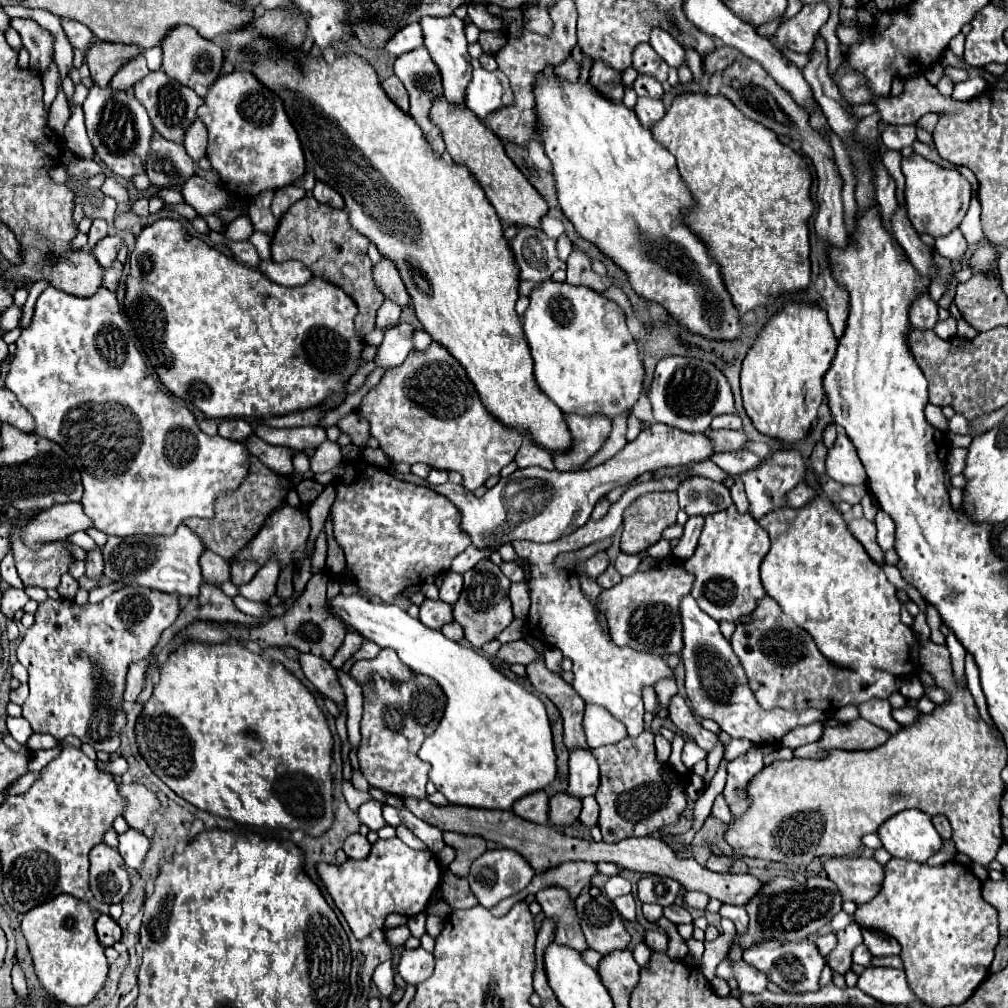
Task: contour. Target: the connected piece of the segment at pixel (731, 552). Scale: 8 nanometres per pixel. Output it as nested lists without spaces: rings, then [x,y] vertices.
[[[731,506],[705,516],[697,550],[683,562],[683,568],[695,576],[691,596],[697,600],[699,608],[717,622],[737,622],[741,616],[751,614],[757,608],[757,600],[765,596],[759,566],[767,552],[769,536],[749,514],[739,514],[737,508]]]

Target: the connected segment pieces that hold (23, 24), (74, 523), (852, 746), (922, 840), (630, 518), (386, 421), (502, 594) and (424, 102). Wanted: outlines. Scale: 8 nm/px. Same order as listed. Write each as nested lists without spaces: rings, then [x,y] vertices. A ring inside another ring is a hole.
[[[13,18],[11,28],[15,28],[23,40],[25,50],[29,52],[29,70],[31,74],[39,76],[49,68],[53,60],[53,36],[49,30],[41,28],[35,20],[25,18]]]
[[[79,502],[55,504],[49,510],[43,510],[23,528],[23,540],[31,548],[39,548],[45,542],[65,540],[77,530],[93,528],[91,518],[83,512]],[[79,512],[79,514],[77,514]]]
[[[857,718],[849,724],[825,728],[821,740],[807,746],[799,746],[795,750],[795,756],[819,760],[825,758],[829,750],[871,750],[875,746],[885,744],[887,738],[889,738],[887,730],[863,718]]]
[[[903,810],[891,816],[881,828],[883,848],[893,858],[925,862],[941,850],[943,838],[937,834],[931,816],[921,810]]]
[[[649,492],[639,496],[623,512],[623,538],[621,550],[625,554],[639,554],[653,546],[663,528],[675,524],[679,512],[675,492]]]
[[[431,342],[423,352],[411,352],[401,366],[387,370],[355,412],[369,420],[371,436],[389,460],[425,462],[437,470],[455,470],[463,476],[463,486],[469,492],[483,486],[489,476],[497,476],[523,442],[523,434],[505,428],[487,414],[461,364],[437,342]]]
[[[481,560],[475,568],[471,568],[465,576],[463,592],[453,606],[453,616],[455,620],[465,628],[465,638],[471,642],[473,648],[481,648],[485,642],[495,640],[495,634],[505,630],[511,620],[511,600],[509,600],[509,578],[495,566],[491,560]]]
[[[419,46],[415,48],[415,52],[405,52],[403,56],[397,56],[395,74],[409,92],[409,114],[421,126],[421,130],[429,134],[433,130],[433,124],[429,120],[431,100],[443,94],[439,68],[431,60],[427,48]]]

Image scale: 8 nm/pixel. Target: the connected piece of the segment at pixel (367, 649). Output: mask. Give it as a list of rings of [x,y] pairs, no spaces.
[[[367,639],[363,640],[361,648],[359,648],[359,650],[357,650],[357,652],[355,652],[355,654],[353,654],[345,664],[343,664],[343,670],[349,672],[351,666],[353,666],[357,660],[361,660],[361,658],[375,658],[375,656],[379,654],[379,650],[381,650],[381,648],[379,648],[379,646],[374,642]]]

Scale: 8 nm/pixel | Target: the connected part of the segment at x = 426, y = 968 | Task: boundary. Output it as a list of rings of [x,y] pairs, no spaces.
[[[423,948],[415,950],[403,950],[399,964],[397,964],[397,974],[407,982],[407,984],[421,984],[427,980],[433,972],[433,954],[425,952]]]

